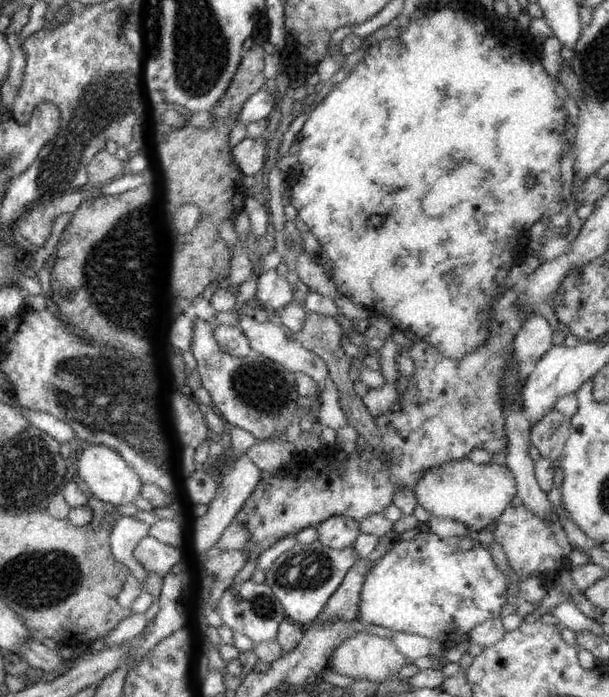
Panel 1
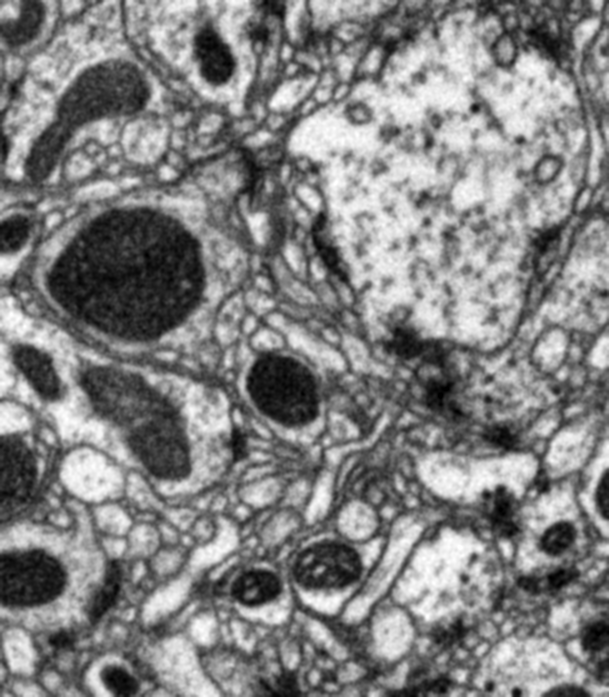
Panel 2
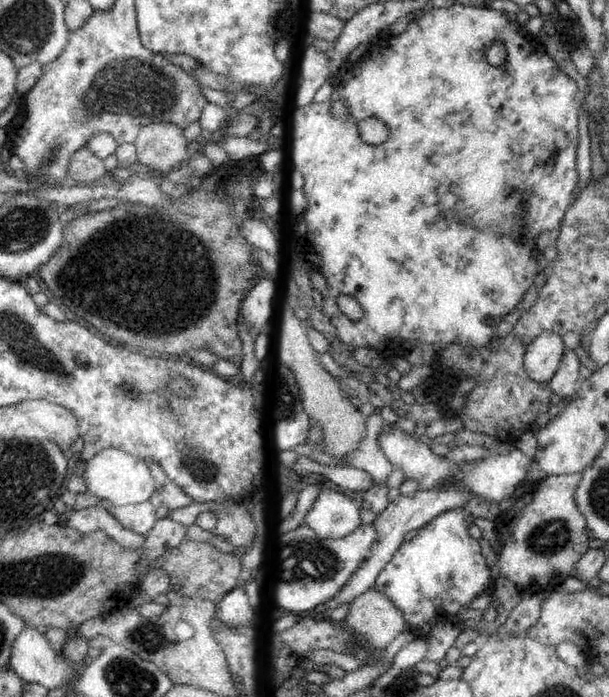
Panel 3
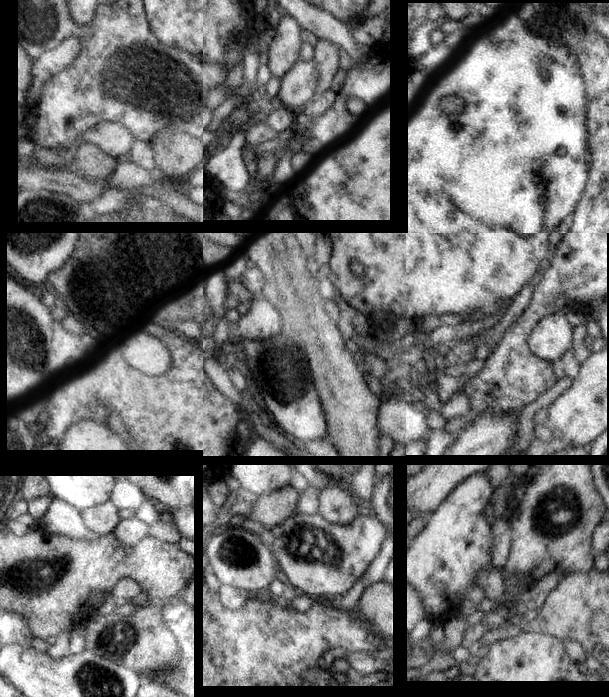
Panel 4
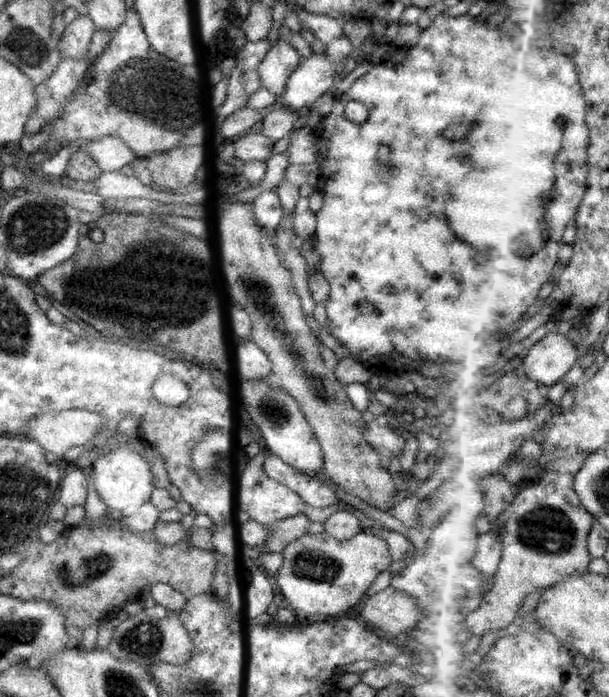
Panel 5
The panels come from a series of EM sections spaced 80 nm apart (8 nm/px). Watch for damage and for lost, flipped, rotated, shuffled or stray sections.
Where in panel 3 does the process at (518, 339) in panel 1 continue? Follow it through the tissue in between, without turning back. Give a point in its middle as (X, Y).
(544, 358)

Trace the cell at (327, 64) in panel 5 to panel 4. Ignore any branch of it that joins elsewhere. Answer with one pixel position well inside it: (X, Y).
(297, 88)

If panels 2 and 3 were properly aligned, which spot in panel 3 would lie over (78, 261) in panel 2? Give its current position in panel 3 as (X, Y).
(88, 262)

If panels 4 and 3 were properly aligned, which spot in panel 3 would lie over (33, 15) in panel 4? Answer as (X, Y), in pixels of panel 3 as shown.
(25, 29)

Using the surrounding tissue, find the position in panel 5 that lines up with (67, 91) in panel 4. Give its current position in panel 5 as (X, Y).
(63, 109)

